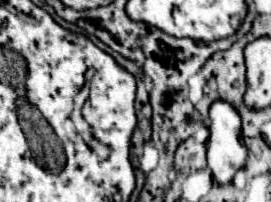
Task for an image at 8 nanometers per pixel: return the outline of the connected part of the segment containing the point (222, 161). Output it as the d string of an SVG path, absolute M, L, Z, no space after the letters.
M216 100L210 106L210 138L208 166L218 184L228 184L236 170L246 164L246 146L240 134L240 116L226 100Z

